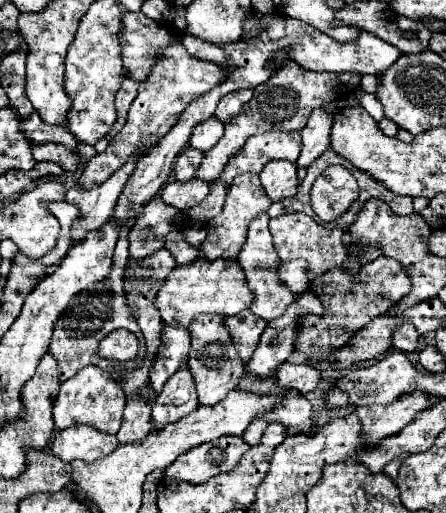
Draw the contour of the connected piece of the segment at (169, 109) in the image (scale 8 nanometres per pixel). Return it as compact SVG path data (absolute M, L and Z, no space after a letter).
M177 40L177 44L171 44L167 52L159 58L159 64L151 72L149 80L139 86L139 96L133 100L129 108L127 124L113 136L107 150L93 156L91 162L85 166L83 174L77 180L77 186L83 190L91 190L99 184L103 184L113 172L117 172L131 156L143 156L147 154L157 142L171 130L171 126L177 124L181 112L203 92L209 92L215 84L219 84L219 68L215 64L203 64L203 60L195 60L183 46L183 42Z

